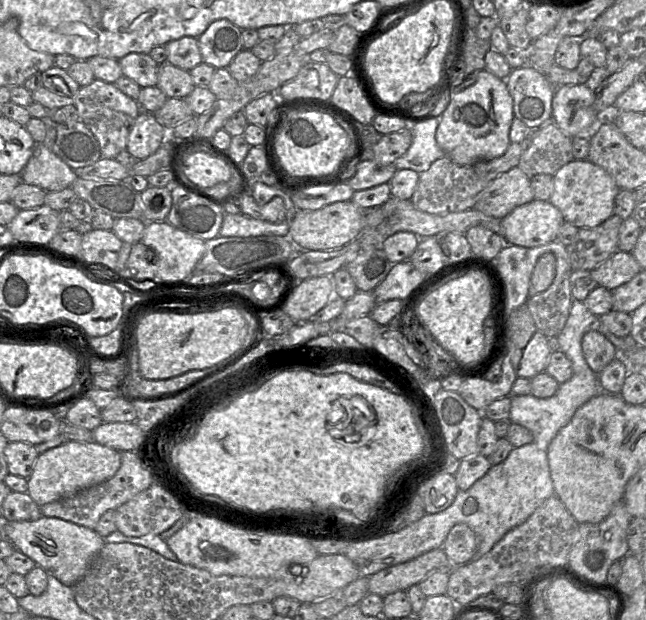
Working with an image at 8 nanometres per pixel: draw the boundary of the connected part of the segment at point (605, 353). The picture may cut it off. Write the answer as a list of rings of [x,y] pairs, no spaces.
[[[598,331],[585,333],[581,345],[587,364],[596,374],[620,355],[615,346]]]

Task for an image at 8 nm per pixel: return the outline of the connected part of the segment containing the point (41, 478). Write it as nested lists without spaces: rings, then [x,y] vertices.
[[[67,441],[38,455],[31,476],[27,479],[27,493],[40,507],[72,496],[112,478],[121,465],[121,452],[97,442]]]

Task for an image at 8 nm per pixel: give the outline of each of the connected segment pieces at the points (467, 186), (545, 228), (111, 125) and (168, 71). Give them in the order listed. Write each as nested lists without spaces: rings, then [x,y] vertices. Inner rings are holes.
[[[530,135],[522,142],[510,143],[502,156],[473,165],[459,165],[444,155],[434,161],[428,170],[418,173],[418,182],[410,201],[416,209],[429,214],[448,214],[471,209],[476,202],[476,196],[493,179],[518,166],[520,157],[529,143]]]
[[[534,199],[501,219],[501,236],[506,244],[538,247],[557,240],[563,222],[560,210],[550,201]]]
[[[94,79],[89,85],[79,88],[74,97],[74,105],[79,119],[97,139],[102,158],[111,159],[115,159],[126,149],[129,132],[142,110],[137,100],[121,92],[114,84],[99,79]]]
[[[169,62],[159,65],[156,86],[168,98],[185,98],[195,87],[189,71]]]

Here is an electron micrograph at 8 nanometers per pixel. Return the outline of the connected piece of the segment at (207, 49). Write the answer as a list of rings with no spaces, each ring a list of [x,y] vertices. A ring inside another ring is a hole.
[[[226,19],[213,21],[197,39],[202,62],[215,69],[227,68],[243,49],[241,29]]]

